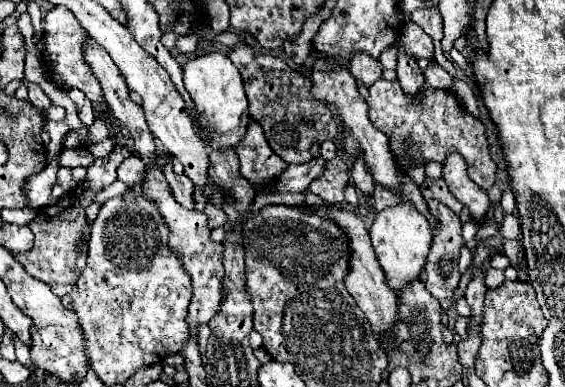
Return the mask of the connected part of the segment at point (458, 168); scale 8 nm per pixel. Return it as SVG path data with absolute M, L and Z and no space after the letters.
M449 154L447 162L443 164L443 180L447 182L451 194L469 208L471 218L481 224L485 220L485 214L489 212L491 202L487 192L473 180L469 180L465 160L459 154Z

